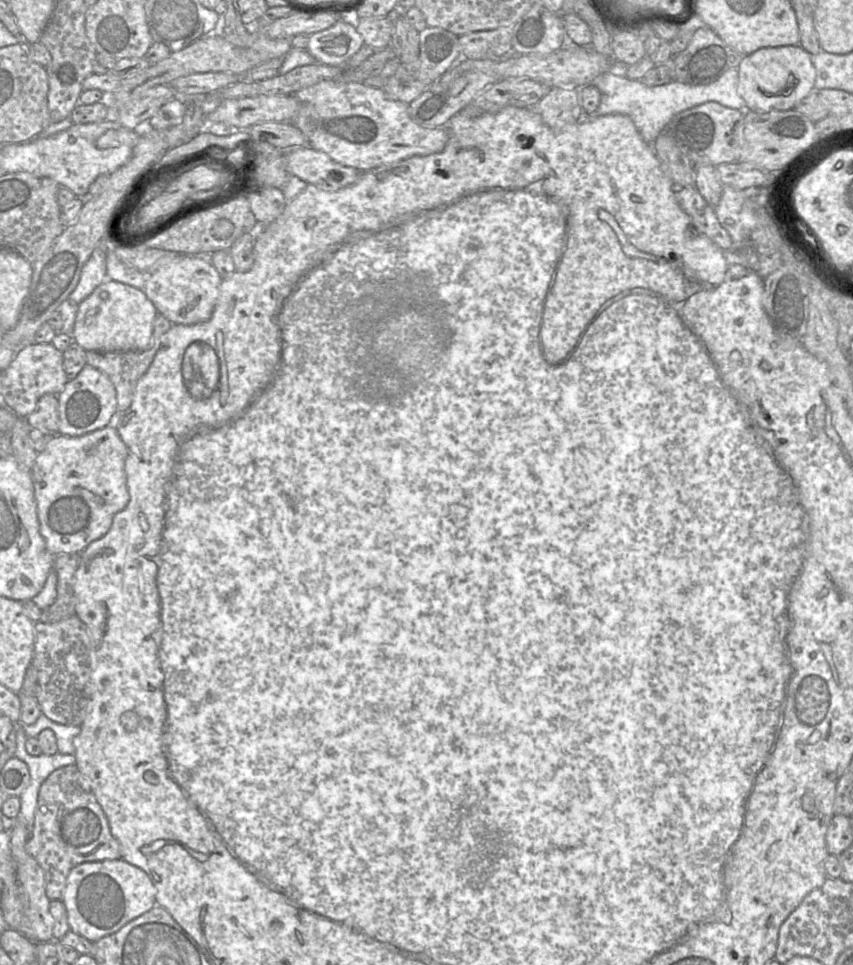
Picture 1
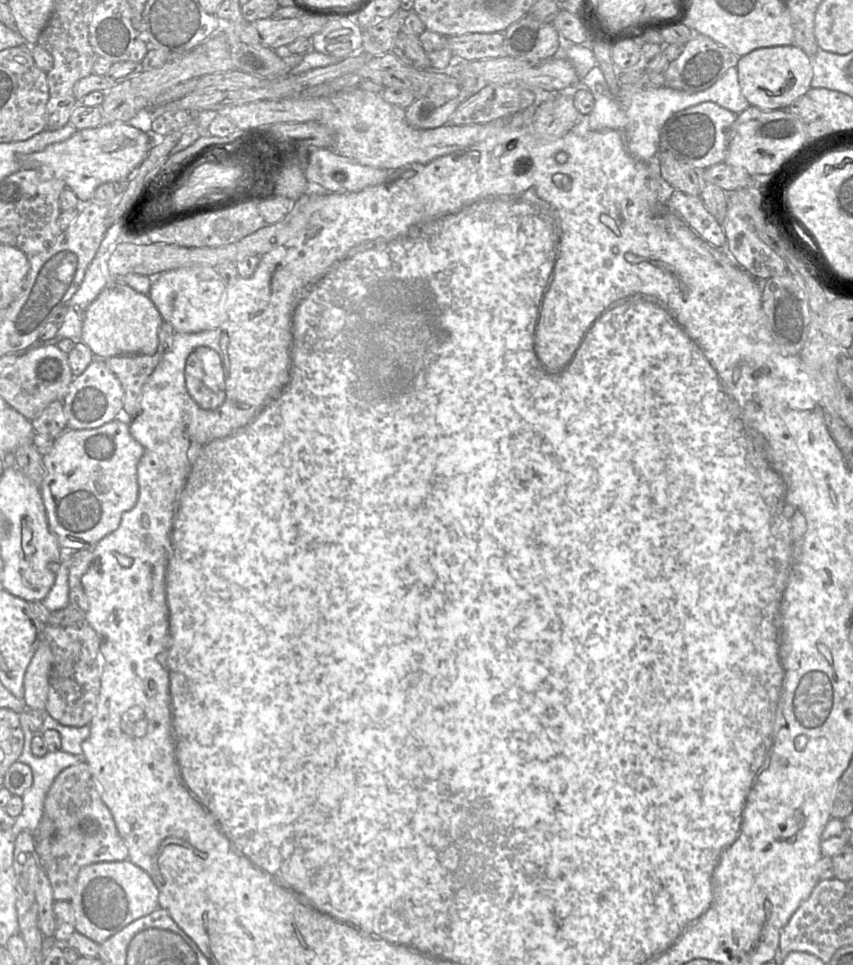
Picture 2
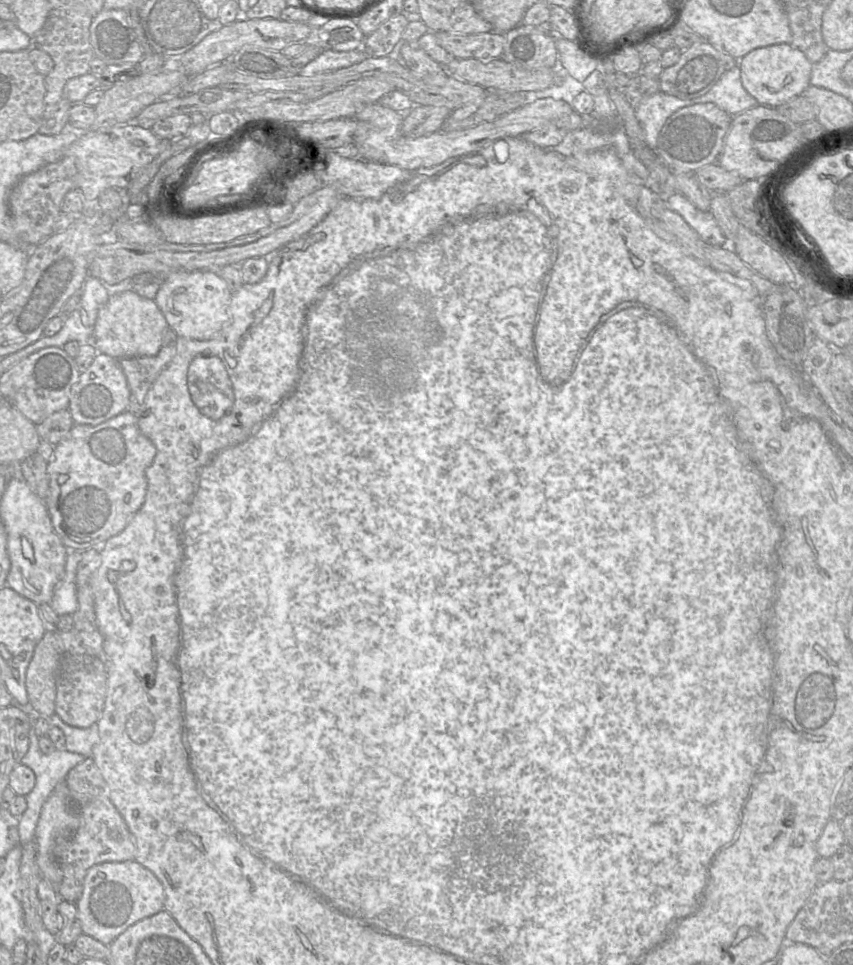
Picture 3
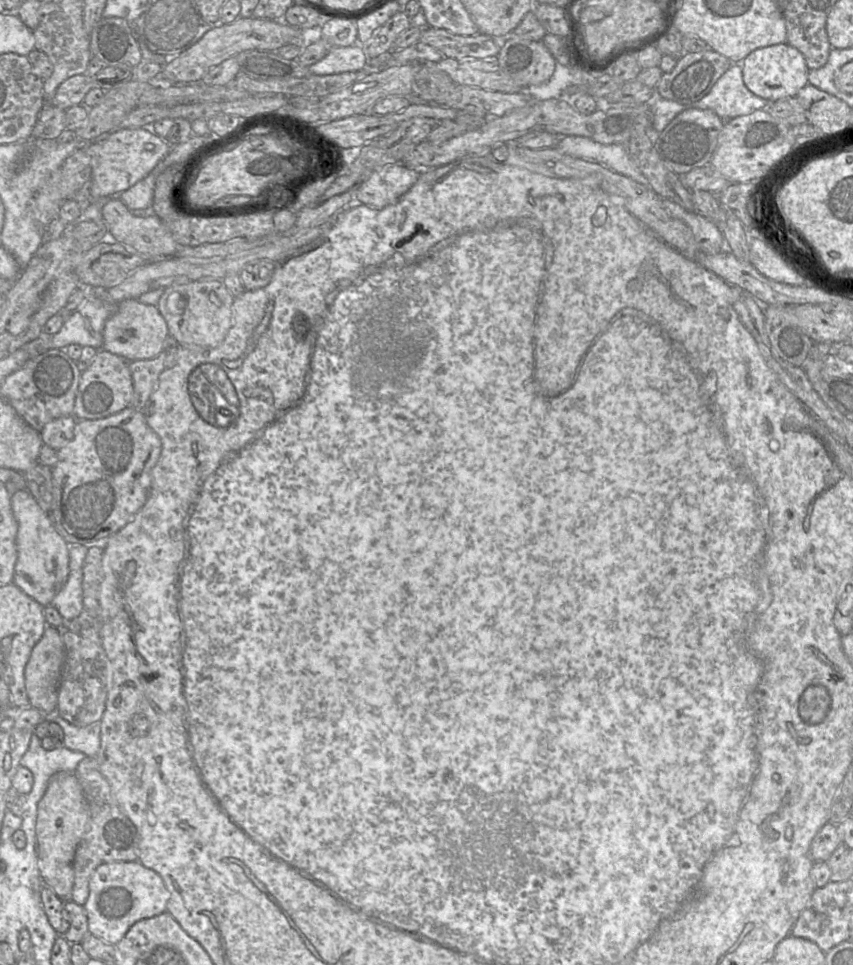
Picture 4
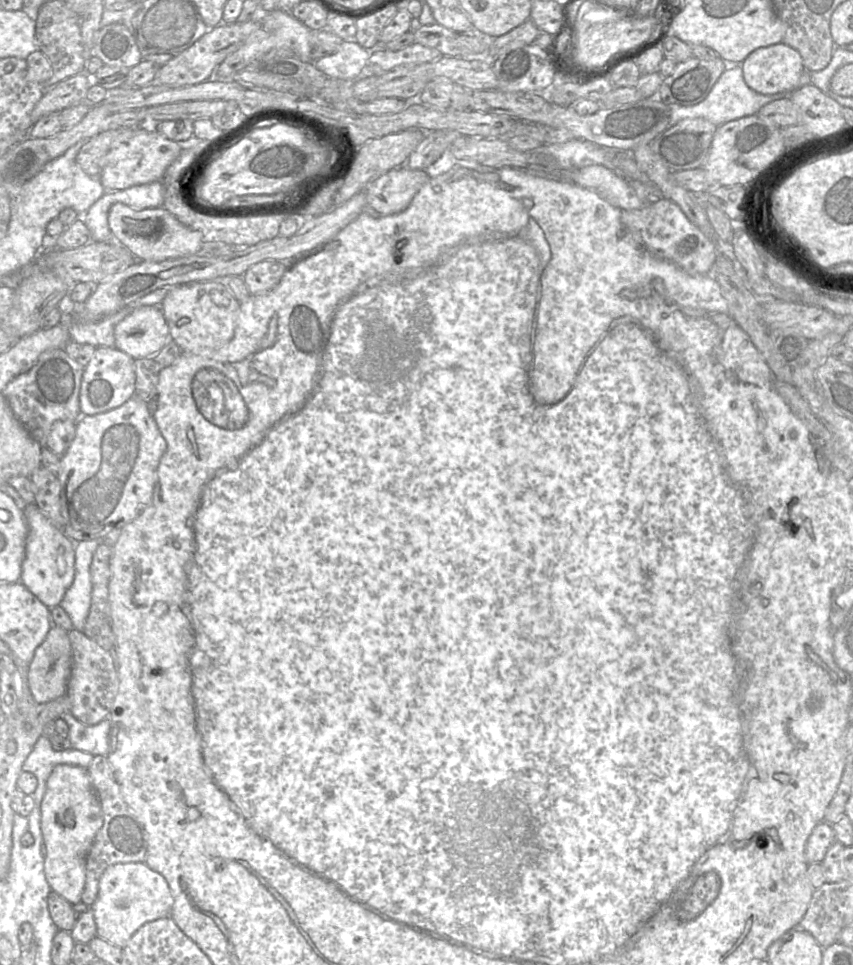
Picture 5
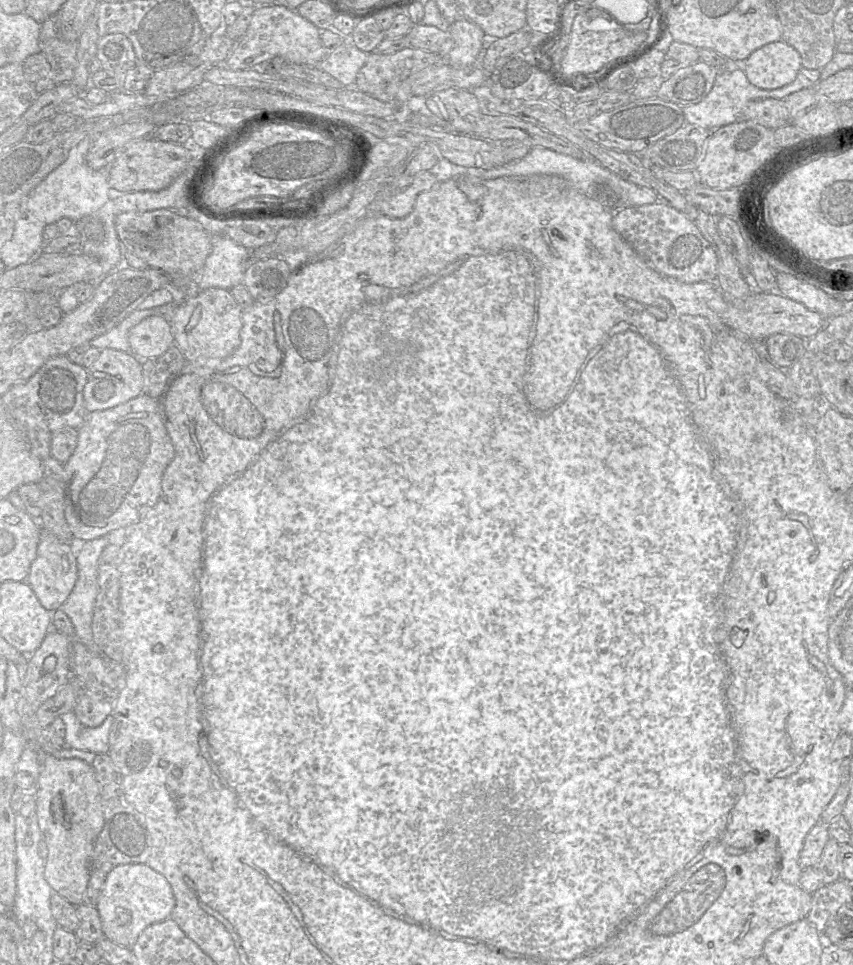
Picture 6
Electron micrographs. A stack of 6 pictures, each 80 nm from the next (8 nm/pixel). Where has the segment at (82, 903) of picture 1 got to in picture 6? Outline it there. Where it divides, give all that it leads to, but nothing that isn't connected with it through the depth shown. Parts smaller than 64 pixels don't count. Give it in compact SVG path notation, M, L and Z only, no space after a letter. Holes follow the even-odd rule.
M146 863L114 867L107 875L96 903L104 937L131 949L148 926L169 918L175 907L175 896L168 880Z

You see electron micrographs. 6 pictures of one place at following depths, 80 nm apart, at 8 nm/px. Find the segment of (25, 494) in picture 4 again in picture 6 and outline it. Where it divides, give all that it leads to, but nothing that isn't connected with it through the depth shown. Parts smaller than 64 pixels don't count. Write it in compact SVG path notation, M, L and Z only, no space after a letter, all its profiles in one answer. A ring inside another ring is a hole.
M41 529L37 556L31 564L26 582L41 605L49 612L60 609L75 586L78 575L76 548L75 542L72 545L62 542Z

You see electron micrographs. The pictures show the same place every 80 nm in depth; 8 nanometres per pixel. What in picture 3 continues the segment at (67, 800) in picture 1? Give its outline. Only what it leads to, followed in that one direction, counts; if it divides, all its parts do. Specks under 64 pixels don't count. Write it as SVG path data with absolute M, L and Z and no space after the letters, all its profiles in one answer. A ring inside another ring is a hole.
M91 756L72 768L63 782L80 815L80 825L68 838L60 839L54 848L54 857L63 872L63 880L56 890L62 900L77 903L88 870L104 862L134 860L136 844L125 820L112 803L107 783Z

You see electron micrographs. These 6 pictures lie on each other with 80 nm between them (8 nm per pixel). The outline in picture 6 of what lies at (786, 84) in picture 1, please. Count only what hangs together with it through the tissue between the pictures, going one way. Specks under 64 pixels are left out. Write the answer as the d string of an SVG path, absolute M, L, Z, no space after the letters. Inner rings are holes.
M783 40L768 43L742 63L750 83L761 89L777 89L793 82L802 68L799 52Z

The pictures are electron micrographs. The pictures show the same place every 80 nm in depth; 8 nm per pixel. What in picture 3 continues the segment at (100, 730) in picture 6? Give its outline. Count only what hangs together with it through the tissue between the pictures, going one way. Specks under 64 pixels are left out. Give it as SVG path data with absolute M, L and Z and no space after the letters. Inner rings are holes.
M57 715L49 718L49 724L60 728L65 736L65 750L92 757L92 750L99 741L99 730L97 723L86 728L73 727Z

